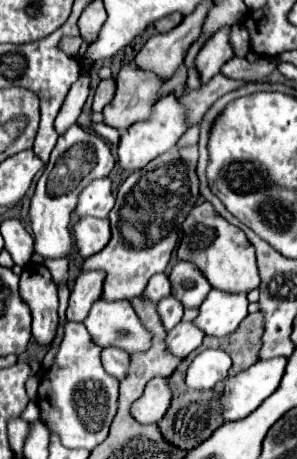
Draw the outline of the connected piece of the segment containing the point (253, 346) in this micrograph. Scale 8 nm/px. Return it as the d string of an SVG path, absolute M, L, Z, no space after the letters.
M260 312L248 314L240 328L232 336L224 336L224 340L216 338L206 338L204 344L198 350L204 348L222 348L224 352L230 354L232 358L232 368L230 374L238 374L246 368L250 368L258 360L258 350L260 350L260 336L262 336L262 316Z

